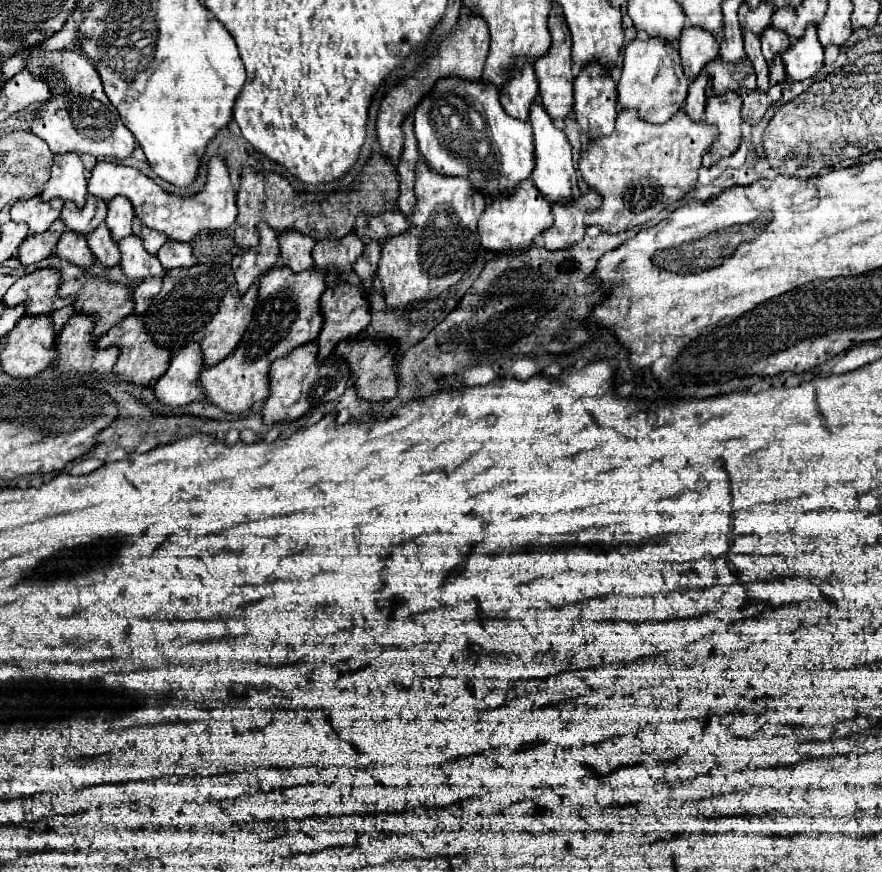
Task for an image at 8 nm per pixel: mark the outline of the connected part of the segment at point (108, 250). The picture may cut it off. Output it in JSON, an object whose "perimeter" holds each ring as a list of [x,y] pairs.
{"perimeter":[[[102,223],[94,233],[90,233],[88,239],[88,247],[94,253],[96,261],[104,267],[114,267],[120,263],[120,253],[118,253],[118,245],[114,245],[110,241],[110,233],[106,229],[106,225]]]}

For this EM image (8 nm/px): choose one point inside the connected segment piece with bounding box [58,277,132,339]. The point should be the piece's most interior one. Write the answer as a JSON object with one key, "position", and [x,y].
{"position":[109,303]}

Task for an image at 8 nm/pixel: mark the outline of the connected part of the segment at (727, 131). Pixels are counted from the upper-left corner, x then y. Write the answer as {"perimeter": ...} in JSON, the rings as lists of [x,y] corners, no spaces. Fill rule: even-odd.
{"perimeter":[[[726,93],[726,97],[710,97],[706,103],[704,123],[718,127],[718,141],[702,157],[704,167],[712,167],[724,157],[734,155],[742,141],[742,99],[738,93]]]}

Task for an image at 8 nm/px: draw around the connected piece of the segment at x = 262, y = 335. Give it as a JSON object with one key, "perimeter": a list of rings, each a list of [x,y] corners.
{"perimeter":[[[274,267],[270,269],[270,273],[264,273],[260,277],[254,317],[238,347],[224,361],[214,367],[206,367],[200,373],[200,383],[206,401],[226,413],[244,413],[256,403],[266,401],[268,369],[272,361],[318,339],[318,333],[322,329],[320,295],[324,293],[324,289],[326,285],[318,269],[292,273],[286,267]]]}

